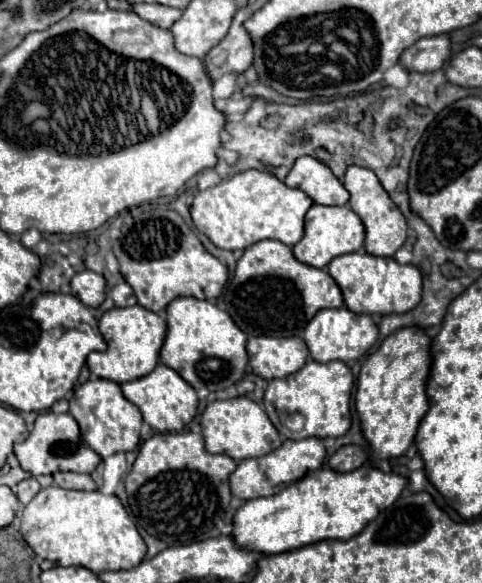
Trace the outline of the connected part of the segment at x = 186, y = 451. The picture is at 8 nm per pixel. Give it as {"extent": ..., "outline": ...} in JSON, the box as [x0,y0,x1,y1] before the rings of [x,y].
{"extent":[125,433,237,545],"outline":[[[157,433],[149,437],[133,463],[131,473],[125,479],[125,489],[129,495],[129,507],[137,517],[137,525],[149,535],[165,541],[167,545],[187,545],[199,541],[207,531],[211,531],[217,521],[225,517],[225,509],[231,501],[229,475],[235,471],[237,463],[227,455],[211,455],[205,451],[203,437],[197,433]]]}

